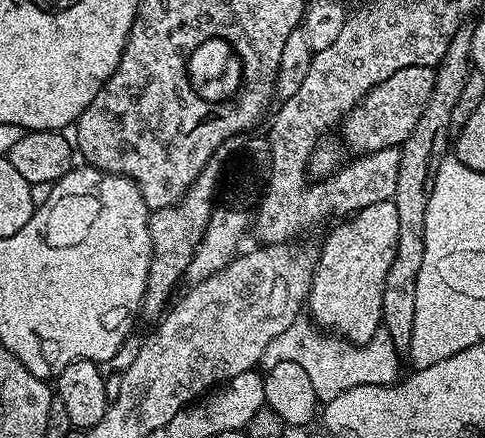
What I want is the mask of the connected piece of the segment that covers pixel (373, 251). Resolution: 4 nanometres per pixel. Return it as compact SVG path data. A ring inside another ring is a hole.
M393 199L375 202L375 206L360 208L348 218L335 223L325 240L325 245L317 252L317 264L313 267L313 285L307 301L308 311L313 311L312 319L318 328L329 334L336 334L351 344L367 344L382 327L381 307L383 290L387 282L387 270L395 258L399 242L399 210L395 210Z

